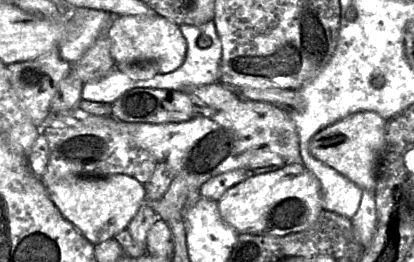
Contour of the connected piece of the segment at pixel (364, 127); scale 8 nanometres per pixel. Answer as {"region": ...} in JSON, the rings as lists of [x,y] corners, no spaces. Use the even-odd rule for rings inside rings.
{"region":[[[376,112],[352,114],[319,131],[309,141],[313,157],[337,170],[362,190],[374,193],[376,188],[377,160],[385,141],[387,120]]]}

